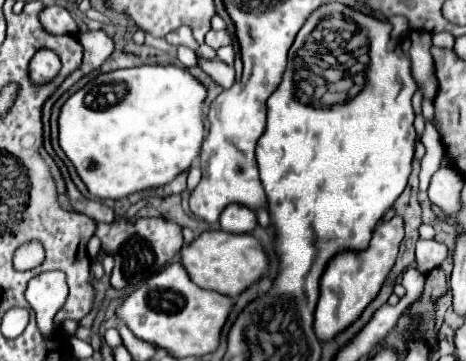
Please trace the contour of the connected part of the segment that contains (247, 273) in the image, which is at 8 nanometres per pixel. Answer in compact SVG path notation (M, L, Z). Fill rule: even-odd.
M206 230L190 244L184 244L180 248L180 264L196 286L220 292L224 296L238 296L268 268L266 254L256 238L248 234L230 234L224 230Z

